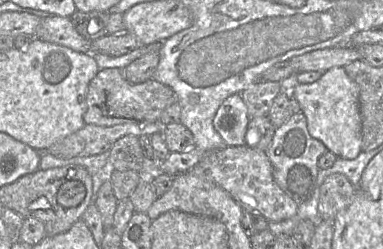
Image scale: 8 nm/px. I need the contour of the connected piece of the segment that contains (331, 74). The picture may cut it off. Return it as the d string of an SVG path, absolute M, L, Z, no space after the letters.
M333 67L322 74L321 78L310 84L297 84L292 93L305 115L310 135L321 141L328 151L337 157L355 159L362 151L362 123L359 107L359 86L346 73L344 67Z

